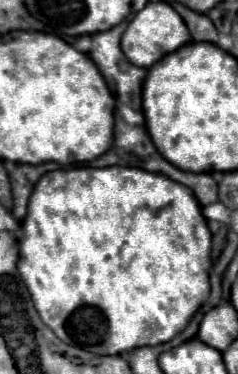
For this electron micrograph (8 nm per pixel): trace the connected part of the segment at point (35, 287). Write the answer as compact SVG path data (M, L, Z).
M76 167L76 169L56 169L40 177L36 183L30 201L28 201L28 215L22 223L24 237L20 241L20 257L18 257L18 273L26 283L30 297L34 301L36 311L44 325L48 325L54 335L72 345L72 341L94 353L94 355L120 355L124 351L132 351L136 347L146 345L160 345L176 337L188 325L190 317L200 309L202 303L208 301L210 283L208 283L208 269L210 269L210 231L206 219L202 215L200 203L194 199L194 193L186 189L186 185L162 175L162 173L148 173L138 167Z

